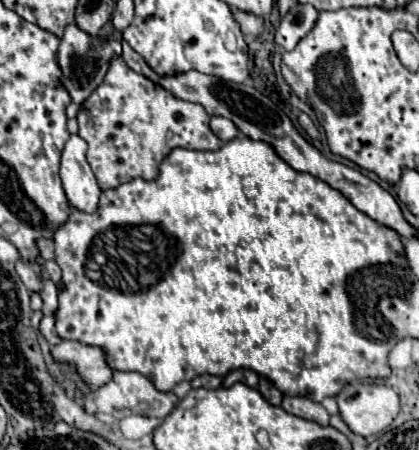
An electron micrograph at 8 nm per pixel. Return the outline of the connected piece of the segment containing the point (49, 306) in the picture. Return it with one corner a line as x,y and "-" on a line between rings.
50,280
44,282
44,290
40,292
40,296
42,296
42,300
44,300
42,312
48,314
48,316
54,316
54,312
56,312
56,308
58,308
58,290
56,290
56,286
54,286

